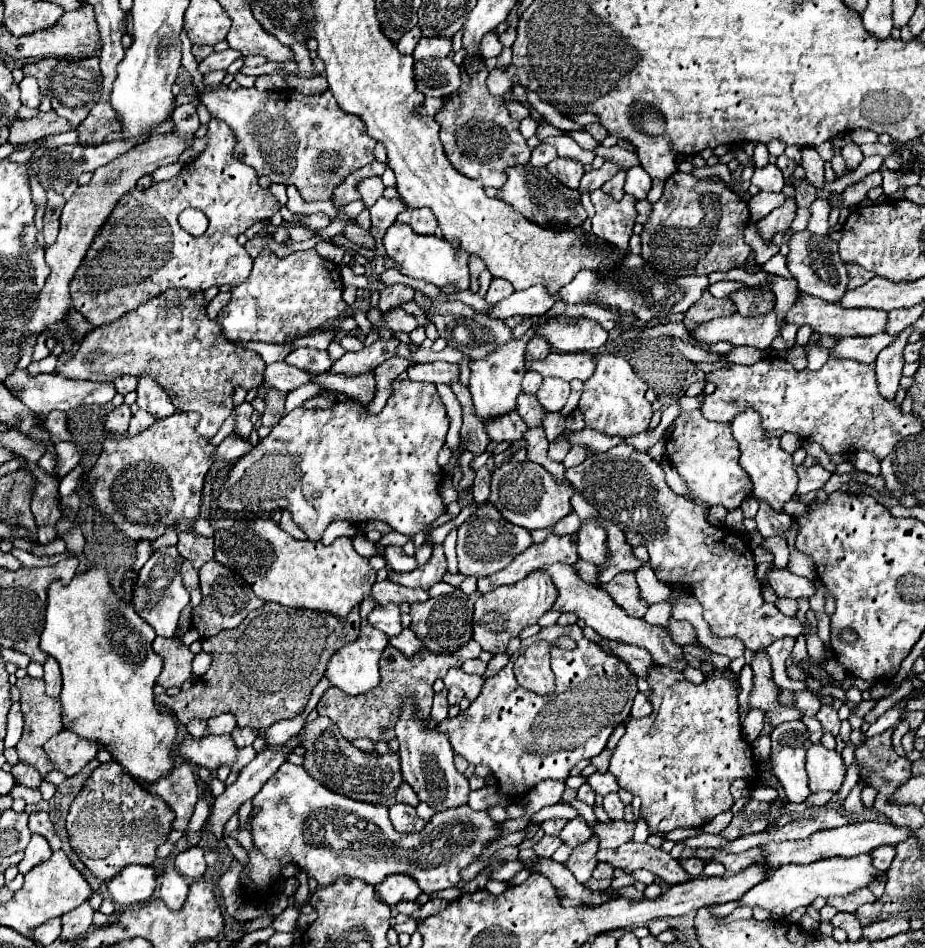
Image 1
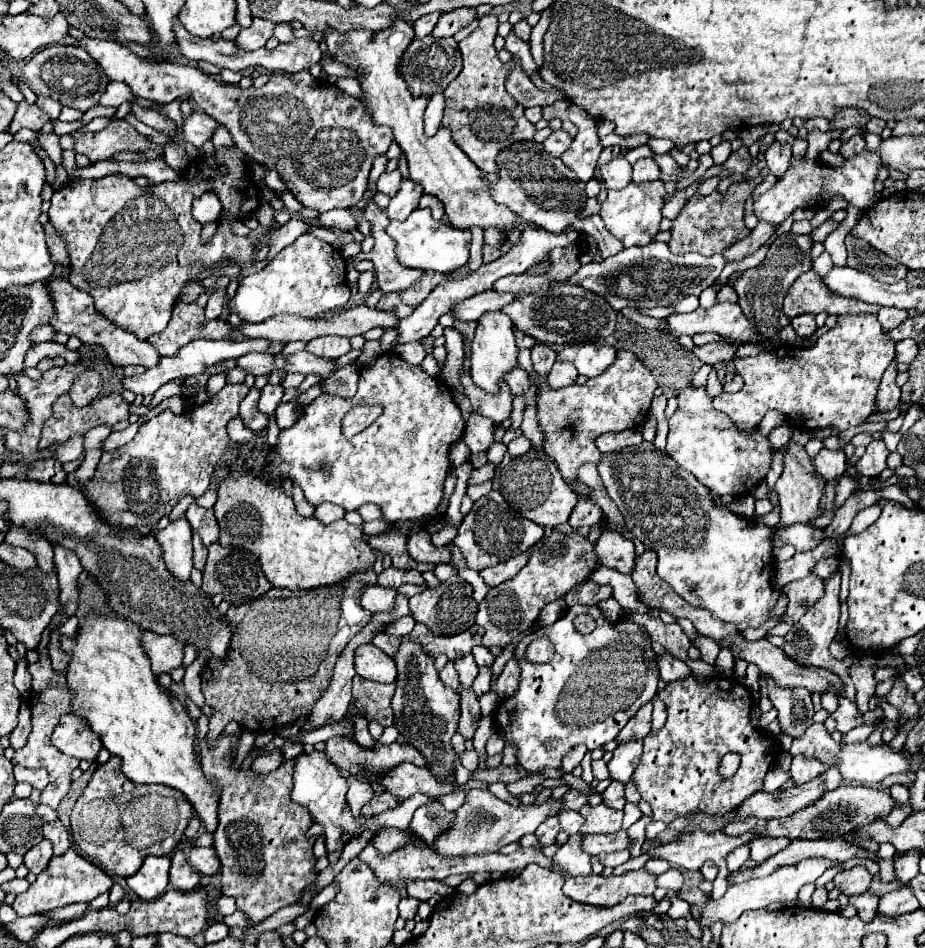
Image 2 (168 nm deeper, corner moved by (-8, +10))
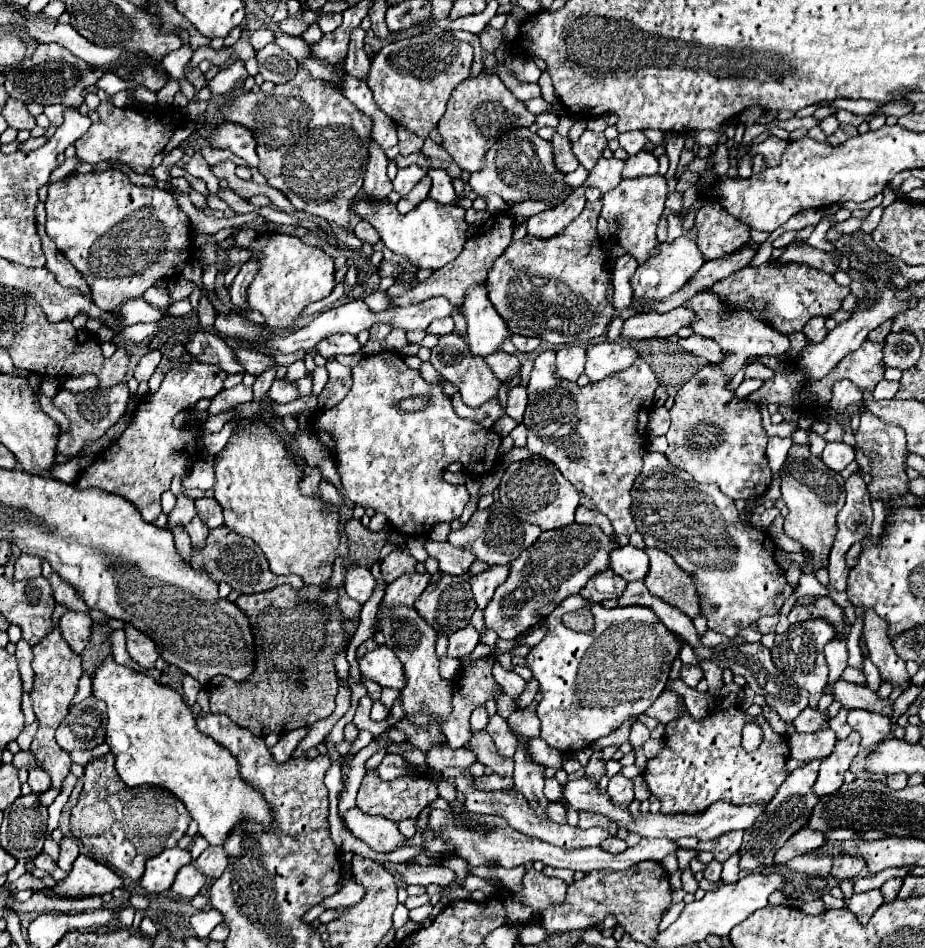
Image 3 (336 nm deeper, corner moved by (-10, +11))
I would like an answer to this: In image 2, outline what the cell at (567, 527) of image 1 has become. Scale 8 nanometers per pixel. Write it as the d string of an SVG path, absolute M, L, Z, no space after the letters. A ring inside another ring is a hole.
M580 499L570 515L570 525L572 527L590 527L602 519L602 509L590 501L590 499Z

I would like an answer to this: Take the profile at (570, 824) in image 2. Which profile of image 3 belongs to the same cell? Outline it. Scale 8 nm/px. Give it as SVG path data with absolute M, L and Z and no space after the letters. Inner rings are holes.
M550 802L548 808L546 808L546 814L548 814L550 820L554 820L558 824L566 822L566 808L560 802Z

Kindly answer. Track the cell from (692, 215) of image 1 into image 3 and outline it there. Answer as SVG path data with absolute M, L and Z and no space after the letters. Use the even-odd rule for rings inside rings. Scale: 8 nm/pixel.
M712 200L698 210L694 228L698 228L698 248L706 260L722 258L750 240L750 226L722 212Z

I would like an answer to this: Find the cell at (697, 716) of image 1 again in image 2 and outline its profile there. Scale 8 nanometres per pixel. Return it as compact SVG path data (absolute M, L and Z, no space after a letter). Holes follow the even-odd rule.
M688 675L674 683L668 683L662 691L662 701L668 709L668 719L660 731L648 733L644 743L644 753L640 763L632 775L634 785L638 787L642 799L652 807L652 819L672 823L678 817L686 815L708 815L722 817L724 813L738 807L746 797L762 789L762 781L766 771L776 763L780 747L776 741L766 737L764 731L758 731L750 725L750 691L732 679L710 677L704 683L696 681L696 677ZM726 753L738 753L742 757L740 769L732 779L722 779L718 775L718 763Z

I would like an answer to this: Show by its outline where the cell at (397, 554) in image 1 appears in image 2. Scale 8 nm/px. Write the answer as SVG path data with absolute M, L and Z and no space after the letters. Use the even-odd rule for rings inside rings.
M418 531L408 537L408 553L414 561L418 563L448 563L450 561L450 551L448 547L434 547L430 541L428 531Z

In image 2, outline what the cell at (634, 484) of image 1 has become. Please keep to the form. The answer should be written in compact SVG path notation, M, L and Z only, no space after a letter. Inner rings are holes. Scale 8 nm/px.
M642 441L634 447L624 447L620 451L604 453L598 463L598 473L608 495L624 515L628 529L644 545L652 547L658 553L658 577L664 579L682 599L686 599L694 607L708 609L714 617L736 625L740 631L744 631L746 627L756 629L770 619L770 611L776 605L778 591L774 591L774 587L770 585L770 575L761 573L764 573L764 567L767 567L768 571L769 567L773 570L772 547L776 535L800 537L800 523L788 527L782 527L778 523L776 527L768 527L762 523L746 521L744 517L724 507L716 507L710 497L710 491L704 485L700 485L700 481L696 481L692 473L678 467L666 451L658 451L648 441Z

